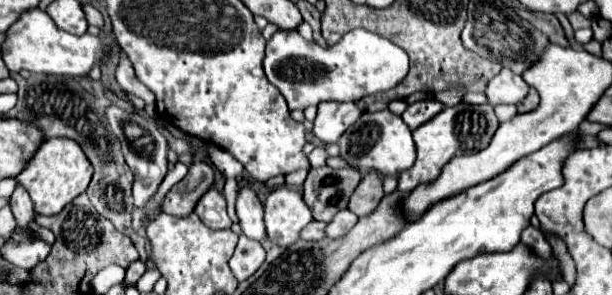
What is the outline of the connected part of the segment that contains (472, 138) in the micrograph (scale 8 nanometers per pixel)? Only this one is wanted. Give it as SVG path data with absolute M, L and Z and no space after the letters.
M458 104L452 108L444 108L430 122L422 124L418 130L412 132L416 150L418 150L418 158L416 158L416 164L398 178L398 190L414 190L420 184L434 182L440 176L442 168L454 156L472 154L472 152L480 152L482 148L486 148L496 128L498 128L498 118L494 116L494 110L490 104L482 104L482 106Z

